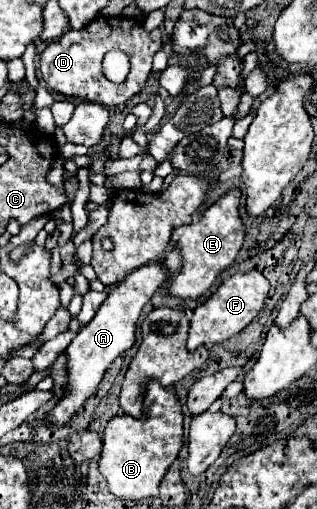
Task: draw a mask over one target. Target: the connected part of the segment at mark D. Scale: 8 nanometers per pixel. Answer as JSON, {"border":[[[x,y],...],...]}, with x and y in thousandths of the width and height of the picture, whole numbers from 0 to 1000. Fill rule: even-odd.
{"border":[[[309,31],[252,59],[215,59],[189,79],[151,86],[126,106],[126,145],[151,173],[202,185],[208,193],[246,193],[271,200],[303,200],[322,208],[366,208],[404,200],[416,189],[448,181],[473,141],[486,106],[511,94],[505,55],[461,63],[448,39],[423,35],[328,35]],[[341,98],[385,98],[410,114],[410,145],[397,161],[360,165],[322,145],[322,114]]]}

